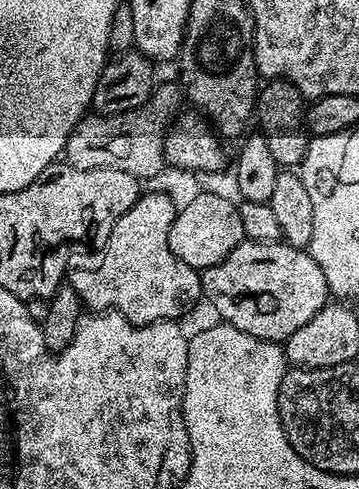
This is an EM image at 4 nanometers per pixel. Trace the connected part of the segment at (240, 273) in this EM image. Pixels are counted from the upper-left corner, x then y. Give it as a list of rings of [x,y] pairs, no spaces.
[[[245,240],[222,263],[201,271],[201,293],[223,323],[256,340],[283,343],[325,307],[330,296],[324,268],[305,249],[287,242]]]

